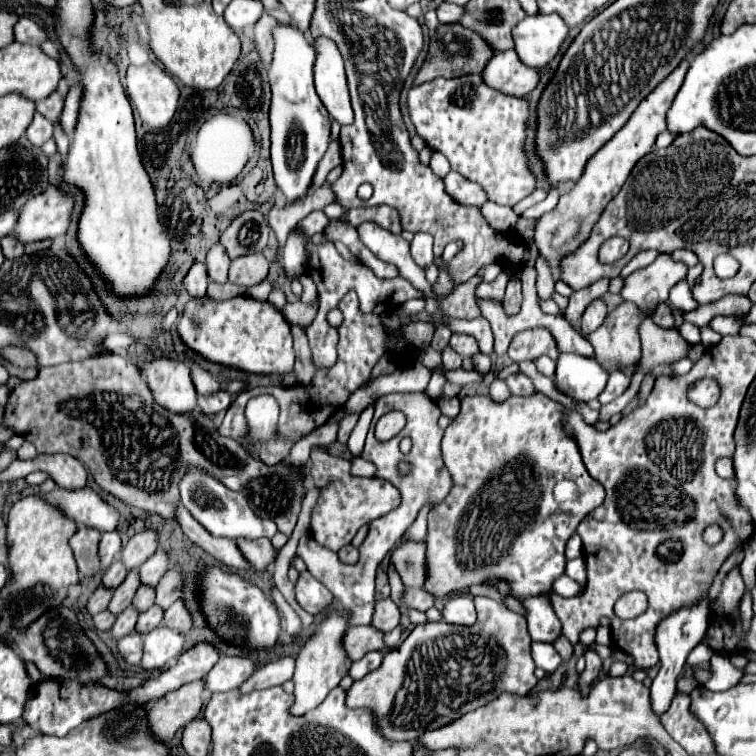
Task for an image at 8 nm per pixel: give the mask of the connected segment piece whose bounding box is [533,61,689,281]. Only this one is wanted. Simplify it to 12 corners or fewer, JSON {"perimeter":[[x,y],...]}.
{"perimeter":[[689,61],[591,157],[581,181],[535,221],[533,241],[561,259],[589,239],[633,165],[653,151]]}

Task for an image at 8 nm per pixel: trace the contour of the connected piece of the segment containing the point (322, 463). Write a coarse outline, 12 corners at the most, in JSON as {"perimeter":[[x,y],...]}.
{"perimeter":[[313,447],[319,499],[309,531],[339,551],[361,525],[399,505],[381,477]]}

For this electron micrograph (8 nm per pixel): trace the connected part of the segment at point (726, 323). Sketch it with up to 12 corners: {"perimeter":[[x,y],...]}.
{"perimeter":[[715,317],[711,329],[721,335],[737,333],[733,317]]}

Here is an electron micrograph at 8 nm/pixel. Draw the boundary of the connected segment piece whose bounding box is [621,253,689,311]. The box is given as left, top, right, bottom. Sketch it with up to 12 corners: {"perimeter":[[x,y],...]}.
{"perimeter":[[659,253],[625,279],[621,297],[653,311],[689,267]]}

